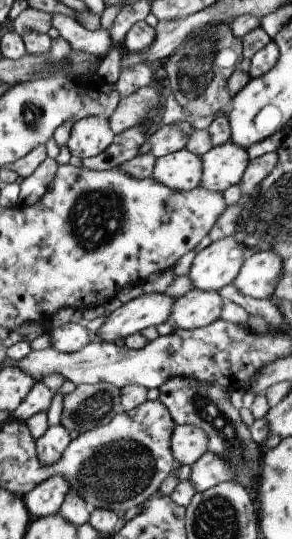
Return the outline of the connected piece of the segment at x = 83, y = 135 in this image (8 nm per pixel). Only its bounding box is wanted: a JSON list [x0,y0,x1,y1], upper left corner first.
[65,116,113,160]

